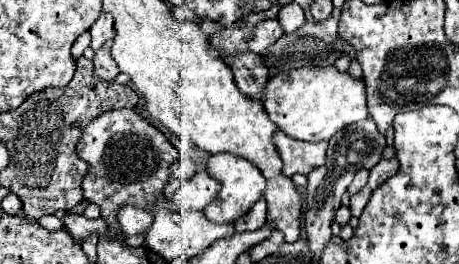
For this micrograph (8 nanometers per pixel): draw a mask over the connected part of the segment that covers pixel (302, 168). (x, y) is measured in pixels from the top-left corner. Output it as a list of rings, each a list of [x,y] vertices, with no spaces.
[[[275,132],[273,144],[283,160],[283,174],[309,174],[311,170],[323,166],[327,142],[299,142],[295,138],[289,138],[285,132]]]

